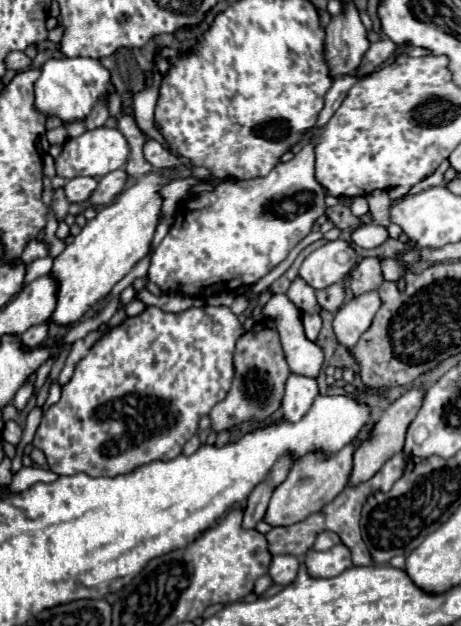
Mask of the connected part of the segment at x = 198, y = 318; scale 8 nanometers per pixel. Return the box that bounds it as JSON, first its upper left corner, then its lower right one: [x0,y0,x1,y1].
[34,306,245,476]

